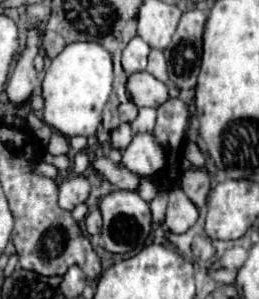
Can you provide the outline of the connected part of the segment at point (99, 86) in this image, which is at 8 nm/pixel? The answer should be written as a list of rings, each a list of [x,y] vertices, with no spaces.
[[[73,42],[53,58],[43,78],[45,110],[43,120],[61,132],[65,138],[71,136],[93,136],[101,122],[103,106],[111,94],[113,64],[111,54],[97,42]]]

